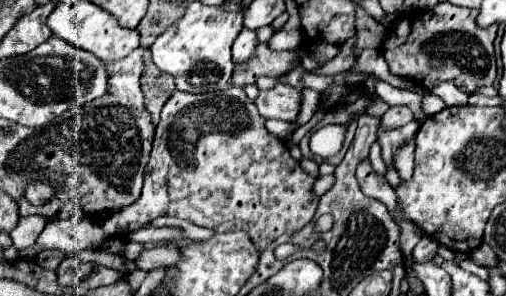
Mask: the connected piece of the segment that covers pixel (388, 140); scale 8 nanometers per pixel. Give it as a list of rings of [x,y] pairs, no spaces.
[[[411,121],[411,123],[407,123],[405,127],[391,129],[391,131],[385,131],[385,129],[381,129],[381,125],[379,125],[379,129],[377,129],[377,141],[379,141],[379,145],[381,145],[383,161],[385,161],[387,165],[393,165],[393,155],[395,155],[397,147],[399,147],[401,143],[409,141],[411,137],[415,137],[417,129],[419,129],[419,123],[417,123],[417,121]]]

